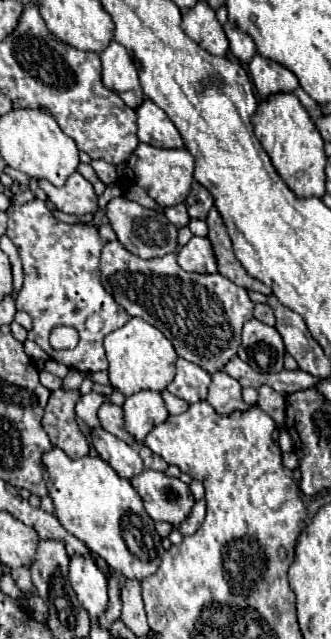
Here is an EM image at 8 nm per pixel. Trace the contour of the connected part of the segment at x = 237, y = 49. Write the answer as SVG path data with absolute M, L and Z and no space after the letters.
M226 22L224 24L224 32L226 32L226 38L230 40L230 52L240 60L240 62L250 62L252 60L252 56L256 54L256 44L254 44L254 40L246 34L246 32L242 32L242 30L238 30L238 26L234 24L234 22Z

